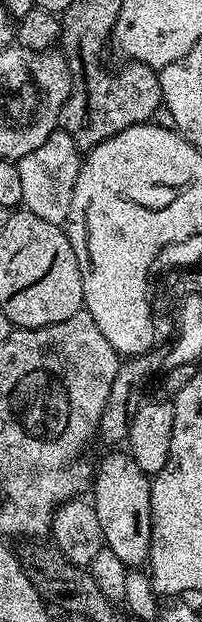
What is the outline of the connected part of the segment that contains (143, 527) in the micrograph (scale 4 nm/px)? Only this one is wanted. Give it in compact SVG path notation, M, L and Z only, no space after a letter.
M129 452L110 453L98 465L92 504L100 519L105 548L112 550L128 567L142 567L150 560L151 478L131 459Z

